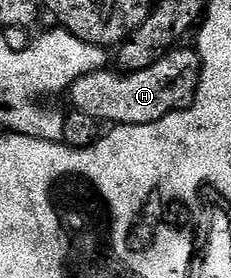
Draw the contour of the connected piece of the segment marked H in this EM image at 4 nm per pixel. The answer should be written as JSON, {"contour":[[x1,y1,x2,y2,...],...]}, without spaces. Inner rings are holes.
{"contour":[[191,47,179,48,165,52,160,60,137,72,121,74,116,70,110,70,110,72,108,72,109,70,101,70,78,78,70,89,71,107,75,111,90,114,90,118,108,126,149,124,150,122,158,122,164,116,169,116,171,112,177,111,181,106,187,105,191,101,192,97,196,95,196,83,200,80,199,57]]}

